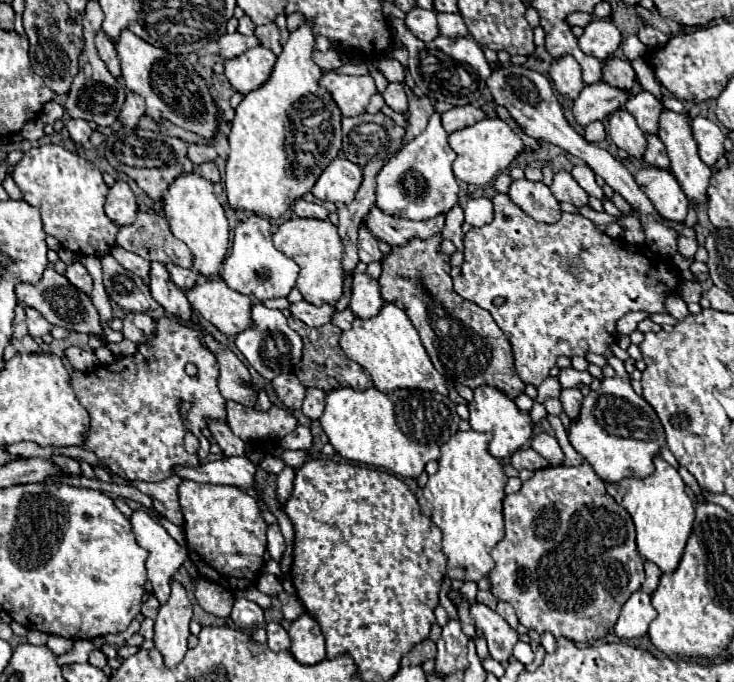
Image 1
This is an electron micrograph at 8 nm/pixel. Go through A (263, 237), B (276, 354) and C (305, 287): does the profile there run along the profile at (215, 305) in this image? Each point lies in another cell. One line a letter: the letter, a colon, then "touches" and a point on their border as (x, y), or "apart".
A: touches (235, 289)
B: touches (250, 320)
C: apart

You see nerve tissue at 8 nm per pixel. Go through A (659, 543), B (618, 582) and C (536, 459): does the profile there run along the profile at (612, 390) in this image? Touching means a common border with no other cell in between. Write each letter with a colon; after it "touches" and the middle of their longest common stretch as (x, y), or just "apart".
A: touches (643, 477)
B: touches (595, 471)
C: apart

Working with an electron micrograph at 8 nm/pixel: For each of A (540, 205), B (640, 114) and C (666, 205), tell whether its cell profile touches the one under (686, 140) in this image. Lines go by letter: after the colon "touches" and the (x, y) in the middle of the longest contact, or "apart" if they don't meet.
A: apart
B: touches (658, 121)
C: touches (680, 185)

